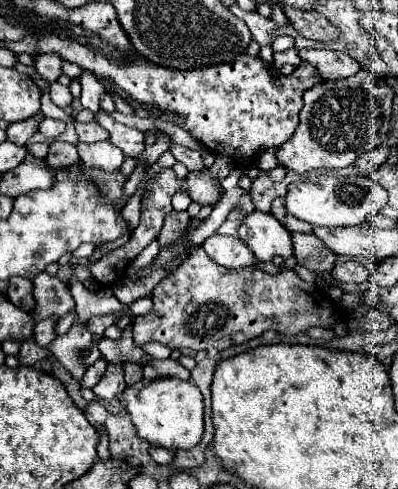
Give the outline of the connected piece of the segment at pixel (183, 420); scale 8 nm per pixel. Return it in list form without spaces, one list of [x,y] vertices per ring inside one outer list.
[[[160,378],[144,386],[142,380],[126,388],[126,398],[126,410],[136,428],[136,434],[142,440],[166,450],[192,450],[196,444],[200,444],[204,434],[204,404],[196,384],[178,378]]]

